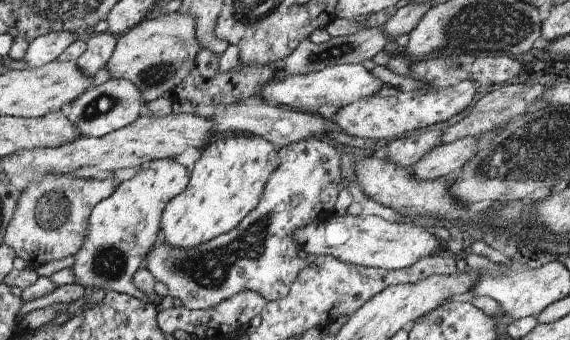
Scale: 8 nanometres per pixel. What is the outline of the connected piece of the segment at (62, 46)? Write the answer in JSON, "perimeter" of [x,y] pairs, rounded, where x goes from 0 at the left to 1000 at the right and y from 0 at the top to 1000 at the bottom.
{"perimeter":[[[102,91],[61,112],[53,129],[44,168],[49,197],[68,194],[96,179],[133,112],[123,91]]]}

